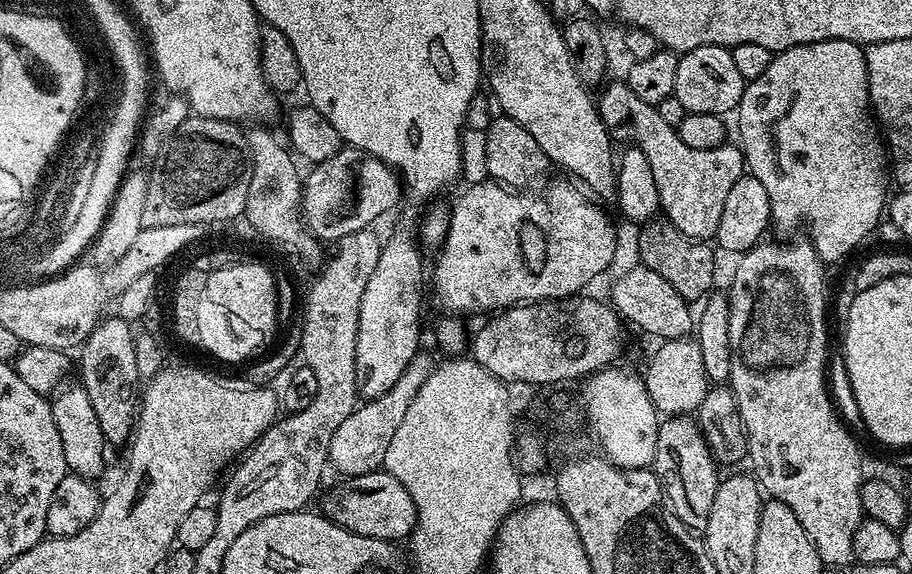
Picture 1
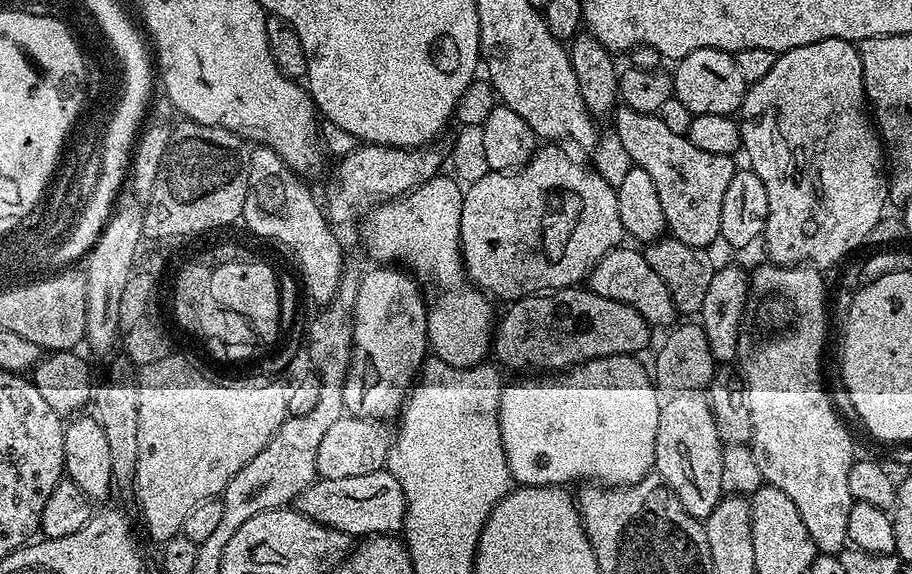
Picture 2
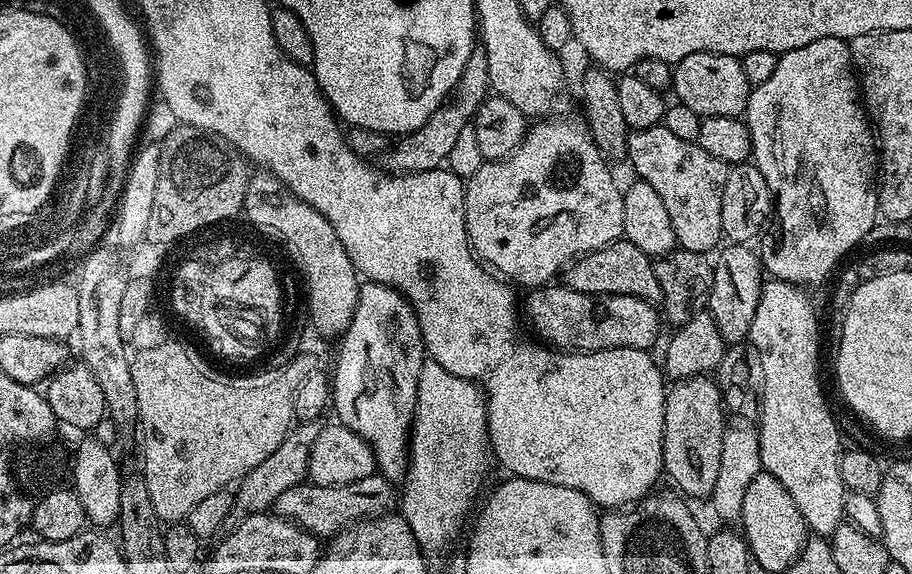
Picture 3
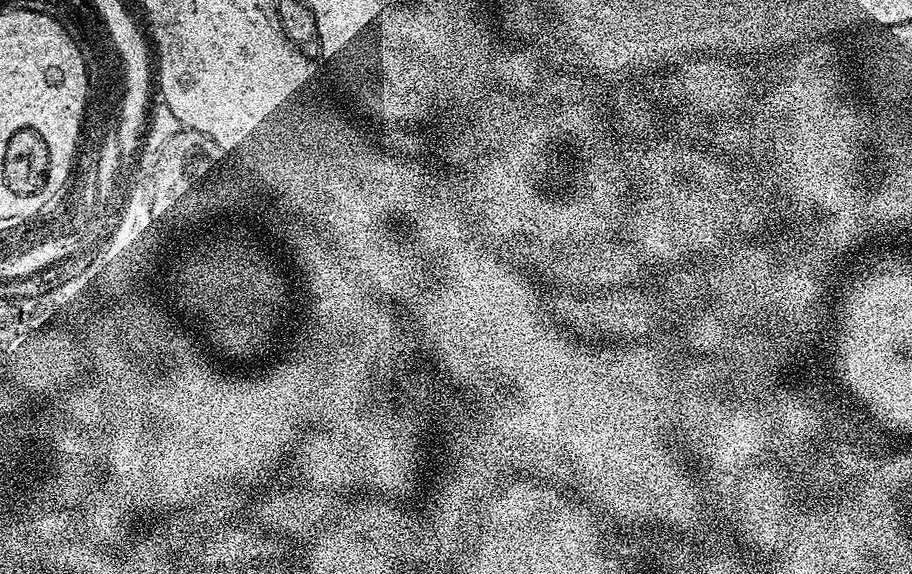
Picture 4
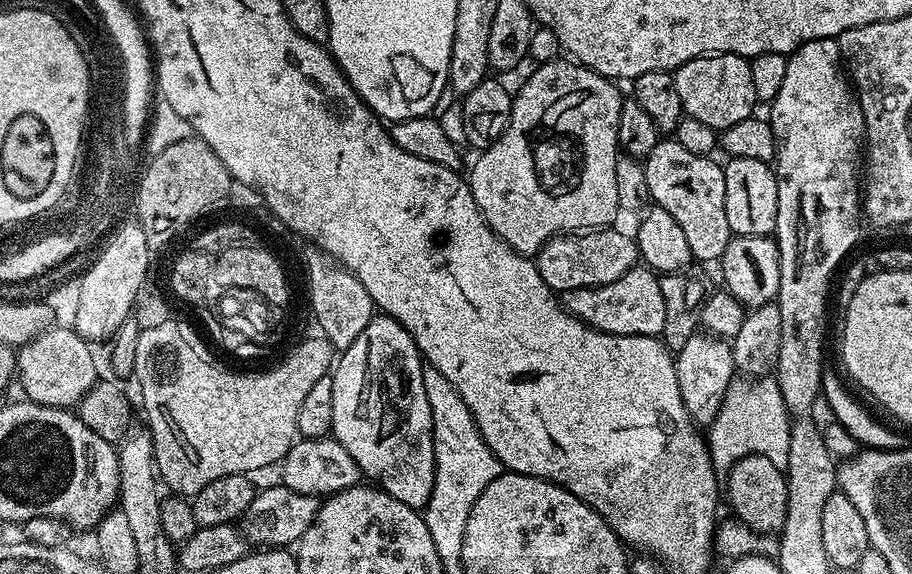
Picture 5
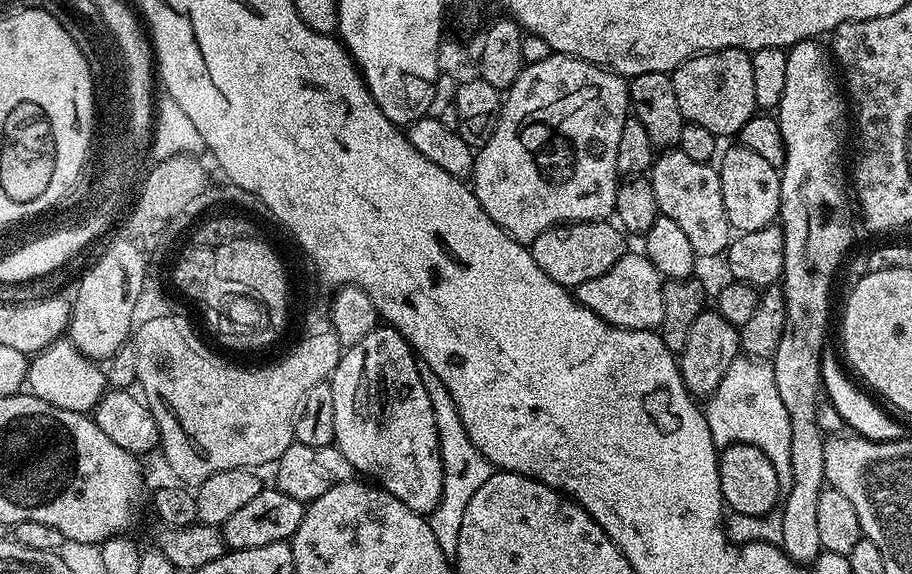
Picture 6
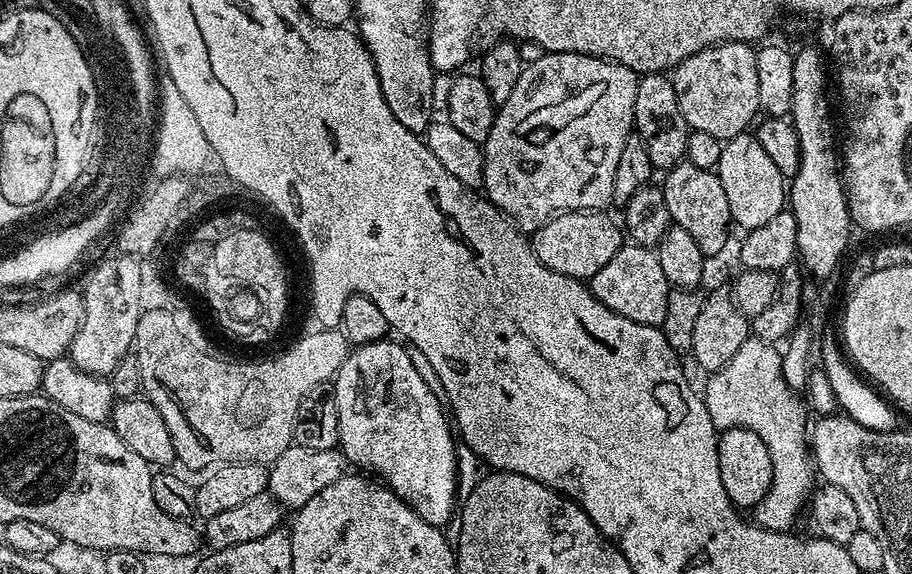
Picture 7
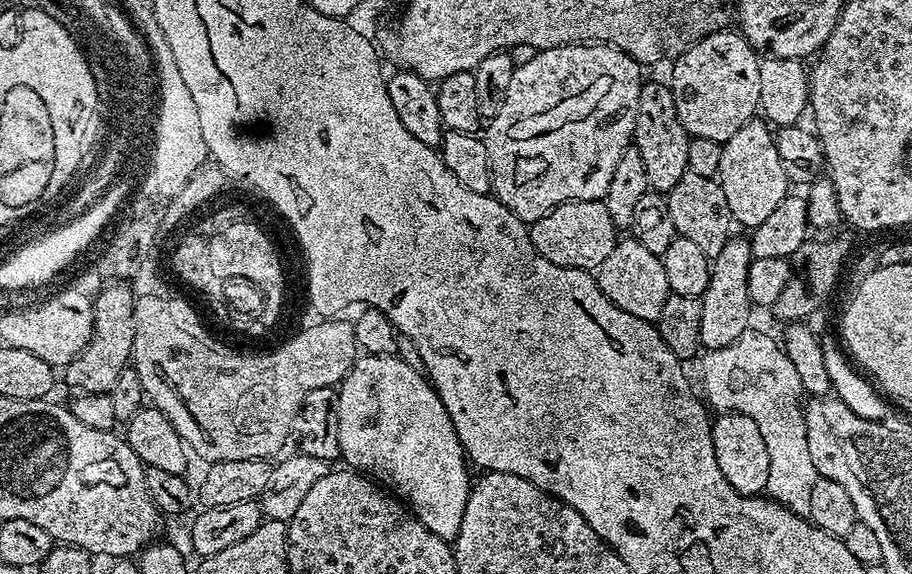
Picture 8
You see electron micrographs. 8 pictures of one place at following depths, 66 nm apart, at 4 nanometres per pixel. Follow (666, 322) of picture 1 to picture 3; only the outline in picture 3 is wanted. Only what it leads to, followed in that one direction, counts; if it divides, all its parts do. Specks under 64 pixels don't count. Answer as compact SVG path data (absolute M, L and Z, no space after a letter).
M618 239L605 248L593 252L585 252L583 256L572 261L563 273L562 280L567 287L588 292L591 296L613 296L626 294L627 296L641 296L646 301L660 300L658 278L654 278L653 261L638 246L634 246L626 239Z

